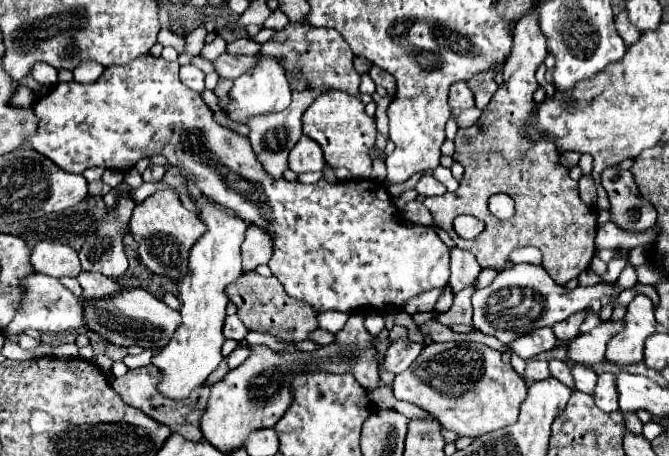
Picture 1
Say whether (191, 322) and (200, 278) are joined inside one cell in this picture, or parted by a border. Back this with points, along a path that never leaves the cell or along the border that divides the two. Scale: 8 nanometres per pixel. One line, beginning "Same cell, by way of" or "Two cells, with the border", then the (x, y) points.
Same cell, by way of (195, 296)

